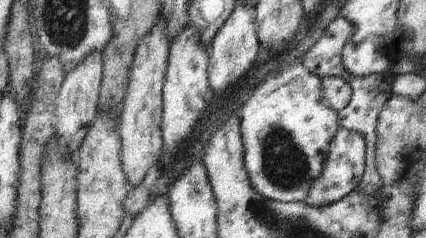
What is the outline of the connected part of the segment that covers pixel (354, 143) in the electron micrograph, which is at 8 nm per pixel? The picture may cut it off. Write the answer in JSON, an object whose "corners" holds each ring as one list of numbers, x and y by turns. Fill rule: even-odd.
{"corners":[[339,128,331,139,330,147,327,151,327,159,323,161,323,171,316,177,310,187,310,192,308,192,302,202,316,207,342,199,342,197,357,189,360,178,364,173,364,168,364,138,357,131]]}

